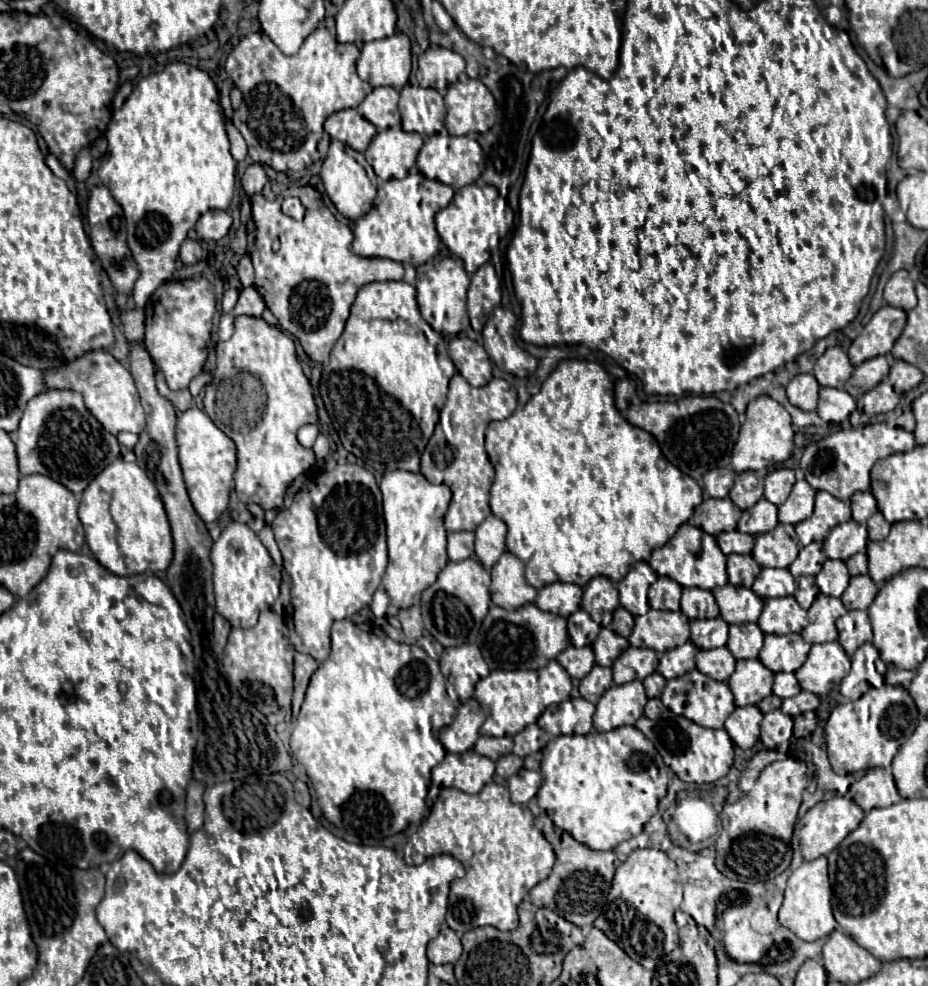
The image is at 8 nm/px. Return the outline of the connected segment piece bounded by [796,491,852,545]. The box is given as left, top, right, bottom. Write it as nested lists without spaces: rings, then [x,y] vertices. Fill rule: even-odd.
[[[818,491],[812,517],[796,525],[796,535],[800,539],[800,545],[810,545],[812,541],[824,541],[830,529],[850,521],[850,517],[852,517],[850,505],[846,501],[840,501],[826,491]]]

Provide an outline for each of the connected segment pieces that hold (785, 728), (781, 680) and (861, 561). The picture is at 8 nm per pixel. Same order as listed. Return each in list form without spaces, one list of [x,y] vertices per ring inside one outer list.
[[[780,709],[764,715],[760,725],[760,741],[768,749],[776,749],[780,743],[788,742],[793,735],[793,718]]]
[[[776,673],[774,675],[774,695],[776,697],[788,699],[788,697],[798,695],[800,691],[802,689],[800,689],[800,683],[794,677],[794,673]]]
[[[856,553],[854,557],[850,557],[850,561],[846,561],[846,565],[852,575],[868,573],[868,557],[864,553]]]

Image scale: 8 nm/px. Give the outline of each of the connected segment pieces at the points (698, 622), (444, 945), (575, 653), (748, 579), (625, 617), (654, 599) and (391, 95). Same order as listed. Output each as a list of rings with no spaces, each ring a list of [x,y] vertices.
[[[722,617],[716,619],[694,619],[690,623],[692,637],[690,641],[698,649],[716,649],[724,647],[728,641],[728,623]]]
[[[444,923],[440,929],[440,935],[428,943],[428,959],[434,965],[442,963],[456,963],[462,953],[460,937]]]
[[[568,645],[558,657],[556,661],[568,671],[570,677],[576,677],[576,679],[582,679],[590,673],[590,669],[594,667],[594,651],[590,647],[574,647],[574,645]]]
[[[728,555],[728,581],[732,585],[752,587],[758,573],[760,565],[752,559],[752,555]]]
[[[618,607],[614,611],[614,619],[610,623],[610,629],[622,637],[628,637],[632,633],[632,627],[634,627],[634,617],[624,609],[624,607]]]
[[[658,577],[656,583],[648,589],[648,603],[652,609],[670,609],[680,611],[682,587],[670,577]]]
[[[392,87],[372,89],[372,93],[358,105],[358,113],[362,113],[362,117],[366,117],[380,131],[400,125],[398,91]]]

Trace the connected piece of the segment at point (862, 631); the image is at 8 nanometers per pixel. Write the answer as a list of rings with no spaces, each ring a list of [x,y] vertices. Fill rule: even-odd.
[[[848,611],[836,621],[838,643],[846,649],[846,653],[854,655],[854,651],[872,641],[872,627],[868,619],[868,611]]]

